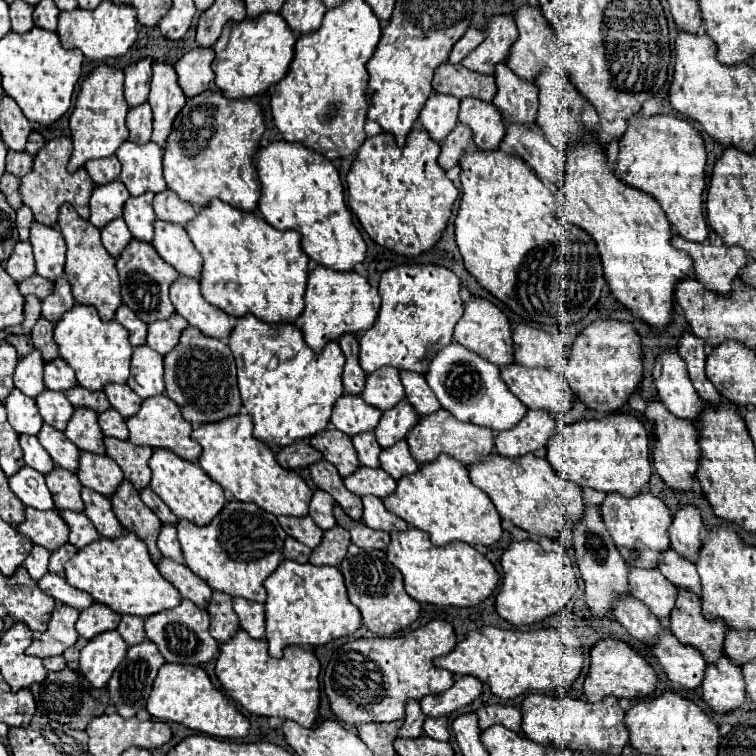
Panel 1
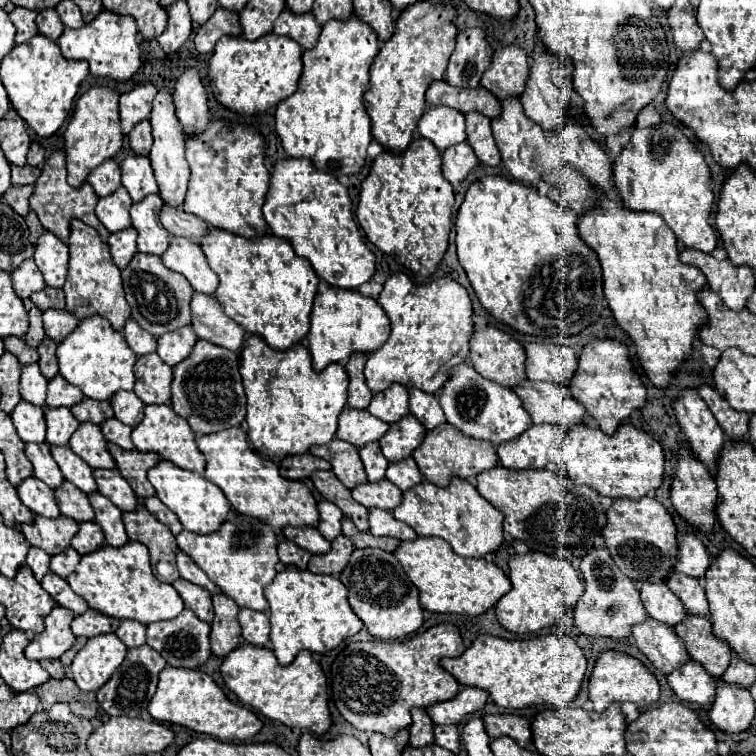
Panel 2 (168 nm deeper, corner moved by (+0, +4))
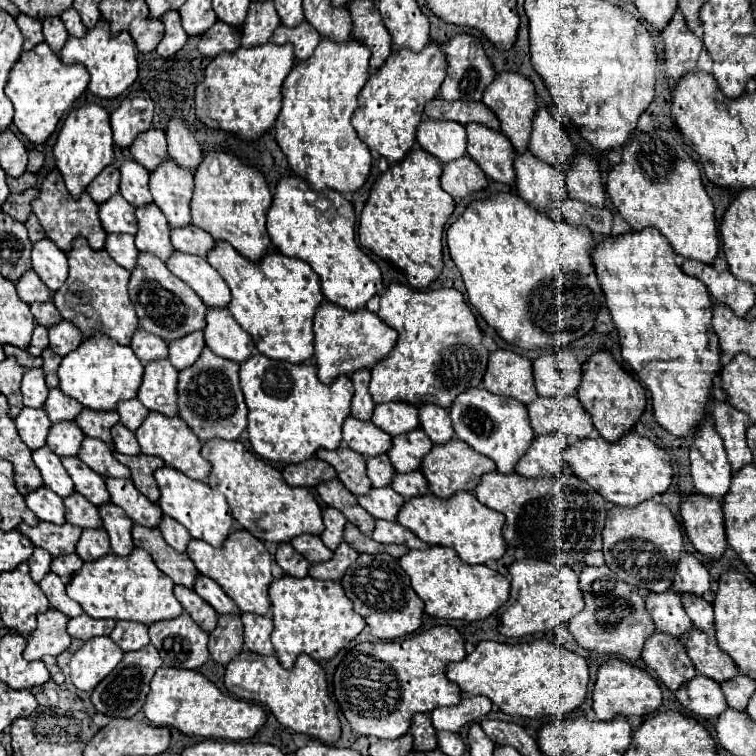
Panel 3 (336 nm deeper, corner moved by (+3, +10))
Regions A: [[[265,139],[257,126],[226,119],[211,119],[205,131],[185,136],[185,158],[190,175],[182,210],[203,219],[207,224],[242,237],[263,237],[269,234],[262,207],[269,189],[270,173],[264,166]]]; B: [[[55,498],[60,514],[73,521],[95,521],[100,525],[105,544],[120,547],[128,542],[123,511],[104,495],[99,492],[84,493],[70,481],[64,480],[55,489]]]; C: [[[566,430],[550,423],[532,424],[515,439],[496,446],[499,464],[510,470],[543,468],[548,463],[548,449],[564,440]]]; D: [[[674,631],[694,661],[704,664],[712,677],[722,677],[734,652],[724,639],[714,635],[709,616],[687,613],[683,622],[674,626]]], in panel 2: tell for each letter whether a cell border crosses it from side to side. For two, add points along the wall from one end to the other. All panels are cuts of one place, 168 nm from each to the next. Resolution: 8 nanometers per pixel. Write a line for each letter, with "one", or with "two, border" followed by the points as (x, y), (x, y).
A: one
B: two, border (88, 494), (87, 498), (94, 514), (93, 520)
C: one
D: one

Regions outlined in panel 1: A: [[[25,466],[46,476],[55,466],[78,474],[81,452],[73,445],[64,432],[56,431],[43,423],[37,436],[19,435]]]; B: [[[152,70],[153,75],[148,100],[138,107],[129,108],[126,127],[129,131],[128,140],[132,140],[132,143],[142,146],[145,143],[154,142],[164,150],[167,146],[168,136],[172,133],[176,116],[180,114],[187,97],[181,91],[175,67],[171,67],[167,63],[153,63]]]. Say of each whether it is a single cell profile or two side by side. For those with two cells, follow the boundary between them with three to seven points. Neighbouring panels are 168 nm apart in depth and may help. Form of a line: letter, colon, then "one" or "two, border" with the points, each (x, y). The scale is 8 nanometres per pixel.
A: two, border (37, 436), (37, 441), (55, 465)
B: two, border (148, 102), (152, 118), (151, 141)

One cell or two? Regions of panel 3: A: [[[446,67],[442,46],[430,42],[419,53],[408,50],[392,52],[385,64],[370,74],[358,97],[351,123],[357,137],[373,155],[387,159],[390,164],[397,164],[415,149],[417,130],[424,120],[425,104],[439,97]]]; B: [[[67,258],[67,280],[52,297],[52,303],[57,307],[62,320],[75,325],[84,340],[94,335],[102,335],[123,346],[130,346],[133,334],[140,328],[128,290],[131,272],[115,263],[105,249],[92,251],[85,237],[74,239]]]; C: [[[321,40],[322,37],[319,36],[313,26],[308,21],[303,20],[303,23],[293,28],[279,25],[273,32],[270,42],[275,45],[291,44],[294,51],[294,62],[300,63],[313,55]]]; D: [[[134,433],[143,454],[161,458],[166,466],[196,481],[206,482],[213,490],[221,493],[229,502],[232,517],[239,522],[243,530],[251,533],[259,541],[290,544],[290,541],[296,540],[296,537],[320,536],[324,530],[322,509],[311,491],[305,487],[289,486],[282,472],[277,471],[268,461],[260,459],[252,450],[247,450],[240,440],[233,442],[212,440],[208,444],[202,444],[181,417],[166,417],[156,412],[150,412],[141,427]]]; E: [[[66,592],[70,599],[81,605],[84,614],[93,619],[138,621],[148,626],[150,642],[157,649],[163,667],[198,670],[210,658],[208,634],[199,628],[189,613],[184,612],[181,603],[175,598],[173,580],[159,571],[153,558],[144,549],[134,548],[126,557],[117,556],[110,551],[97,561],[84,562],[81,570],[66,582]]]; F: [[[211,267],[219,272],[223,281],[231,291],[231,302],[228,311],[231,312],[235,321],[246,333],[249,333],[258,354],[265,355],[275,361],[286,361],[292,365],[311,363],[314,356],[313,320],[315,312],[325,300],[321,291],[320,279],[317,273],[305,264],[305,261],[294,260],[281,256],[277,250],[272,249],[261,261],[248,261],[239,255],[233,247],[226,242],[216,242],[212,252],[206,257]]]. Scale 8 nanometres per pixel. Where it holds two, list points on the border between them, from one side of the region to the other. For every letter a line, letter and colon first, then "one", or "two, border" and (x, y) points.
A: one
B: one
C: one
D: two, border (202, 444), (200, 454), (211, 466), (207, 481)
E: two, border (184, 612), (175, 618), (168, 618), (147, 625)
F: one

